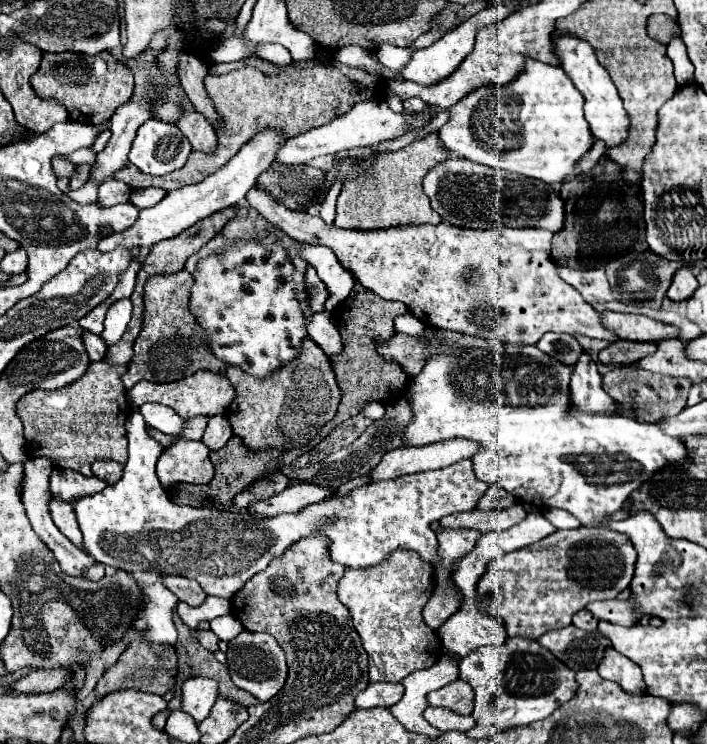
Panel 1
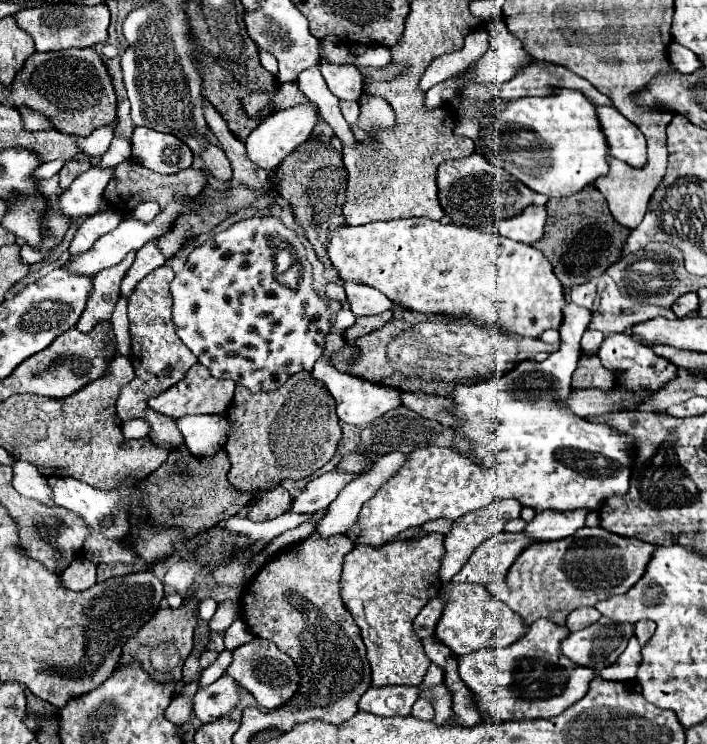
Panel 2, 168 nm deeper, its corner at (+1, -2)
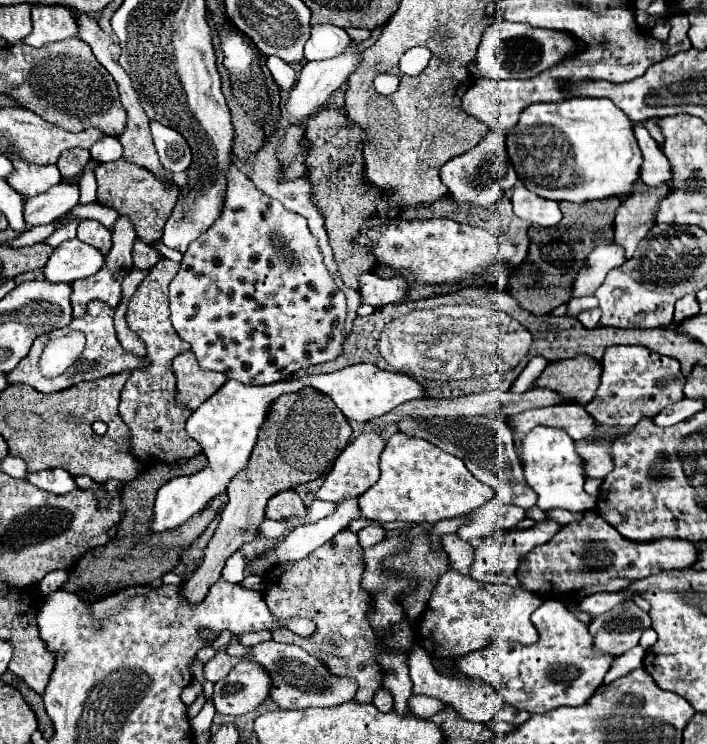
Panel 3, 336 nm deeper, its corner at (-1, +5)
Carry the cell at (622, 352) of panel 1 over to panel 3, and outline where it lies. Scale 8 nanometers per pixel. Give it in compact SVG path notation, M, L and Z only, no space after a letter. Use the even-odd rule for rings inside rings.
M575 356L569 360L559 360L547 364L543 374L537 378L535 386L553 388L569 396L579 404L591 402L599 388L601 364L591 356Z

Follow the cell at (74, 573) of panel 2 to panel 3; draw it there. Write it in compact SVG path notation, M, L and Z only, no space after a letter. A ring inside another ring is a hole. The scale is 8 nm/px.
M55 570L55 572L47 574L47 576L39 582L41 594L43 594L43 596L49 596L51 592L59 590L59 588L63 586L63 582L67 580L67 576L69 576L69 572L67 572L67 570Z

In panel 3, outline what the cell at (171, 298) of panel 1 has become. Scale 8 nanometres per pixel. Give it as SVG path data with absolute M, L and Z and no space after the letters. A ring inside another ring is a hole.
M161 258L159 264L153 266L147 278L139 284L127 306L127 324L143 340L147 348L145 358L149 360L149 364L133 370L133 374L125 382L121 392L119 416L131 430L131 452L145 464L169 464L177 460L187 460L201 452L201 446L185 432L185 420L189 418L191 410L175 404L175 372L171 370L171 362L175 356L189 350L189 344L179 338L169 320L167 286L177 274L177 270L177 262Z

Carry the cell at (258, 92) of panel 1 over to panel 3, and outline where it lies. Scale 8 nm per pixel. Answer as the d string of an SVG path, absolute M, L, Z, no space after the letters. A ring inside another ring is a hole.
M119 158L115 162L99 164L95 168L95 178L97 178L97 184L99 184L99 188L97 188L99 204L115 208L119 214L131 218L131 222L135 224L137 236L141 240L155 244L163 238L163 226L165 226L167 218L171 216L171 212L177 204L181 186L177 186L173 182L163 184L163 180L157 178L147 168L143 168L139 164L131 164L123 158Z

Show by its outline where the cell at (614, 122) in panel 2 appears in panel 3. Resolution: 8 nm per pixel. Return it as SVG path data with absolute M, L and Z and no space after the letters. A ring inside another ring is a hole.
M633 124L633 134L639 142L639 150L643 154L641 164L641 180L649 186L669 184L671 180L671 164L665 158L665 154L659 150L657 142L649 136L649 132L641 124Z

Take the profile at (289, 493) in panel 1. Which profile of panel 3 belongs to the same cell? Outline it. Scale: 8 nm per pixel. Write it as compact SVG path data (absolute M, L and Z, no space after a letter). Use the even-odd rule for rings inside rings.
M375 432L359 434L351 444L345 446L345 450L335 460L331 472L325 476L323 486L315 492L317 500L329 500L337 502L343 496L361 496L365 490L369 490L379 480L379 456L385 448L385 440L377 436Z

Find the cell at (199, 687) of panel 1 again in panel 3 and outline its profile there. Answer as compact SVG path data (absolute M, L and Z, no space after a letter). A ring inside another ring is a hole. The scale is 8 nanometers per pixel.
M239 662L223 680L215 684L213 704L221 714L239 716L255 710L269 698L271 680L267 672L253 662Z

